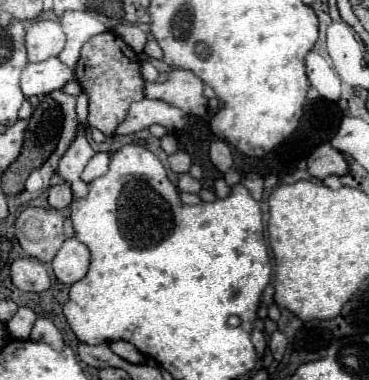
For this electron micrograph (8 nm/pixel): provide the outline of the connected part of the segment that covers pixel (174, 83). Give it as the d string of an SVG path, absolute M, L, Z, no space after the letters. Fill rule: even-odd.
M172 69L168 81L146 83L144 95L148 99L166 101L184 113L204 115L208 111L208 99L202 93L204 81L186 69Z

